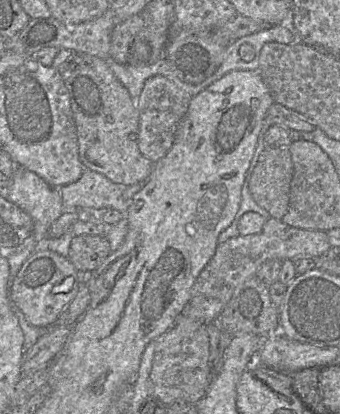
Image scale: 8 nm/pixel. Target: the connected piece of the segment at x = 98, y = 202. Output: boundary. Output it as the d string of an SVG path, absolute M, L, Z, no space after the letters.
M84 169L76 182L59 190L65 212L83 210L99 214L103 210L115 209L125 215L129 201L123 198L123 188L100 173Z

